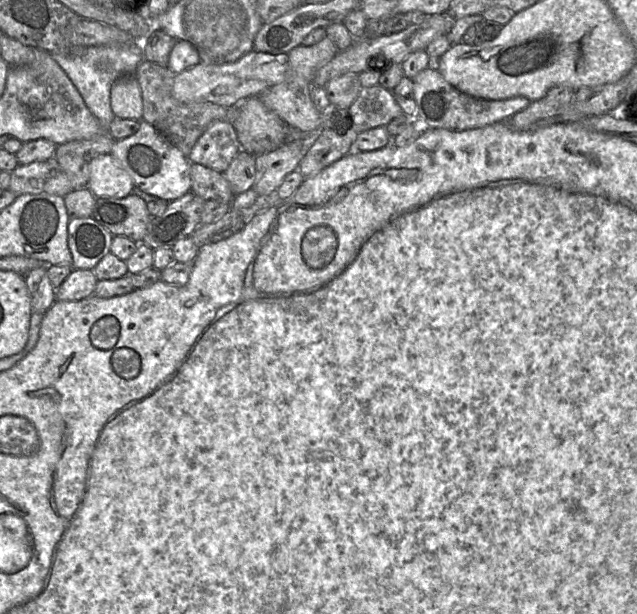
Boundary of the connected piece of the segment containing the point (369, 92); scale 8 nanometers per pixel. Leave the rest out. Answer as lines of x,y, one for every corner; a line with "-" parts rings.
377,84
362,88
349,107
353,127
357,133
378,126
386,126
403,111
397,104
393,91

